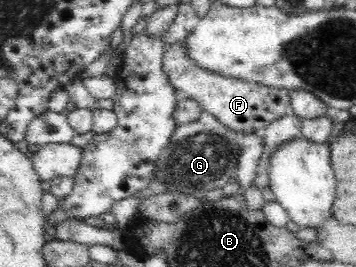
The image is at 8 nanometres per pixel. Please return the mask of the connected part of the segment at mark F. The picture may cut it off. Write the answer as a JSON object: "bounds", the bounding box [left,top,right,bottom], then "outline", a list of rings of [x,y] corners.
{"bounds":[163,42,292,135],"outline":[[[183,42],[167,44],[164,50],[163,70],[166,71],[167,81],[175,87],[180,97],[197,101],[202,110],[216,116],[225,126],[239,130],[241,135],[262,129],[275,118],[281,118],[287,112],[292,111],[291,98],[286,89],[267,87],[205,70],[199,67],[193,59],[189,59],[186,44]]]}

